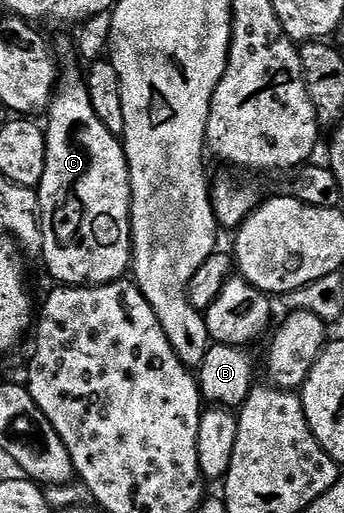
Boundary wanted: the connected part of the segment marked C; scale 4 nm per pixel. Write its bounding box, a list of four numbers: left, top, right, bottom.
[38,65,132,287]

